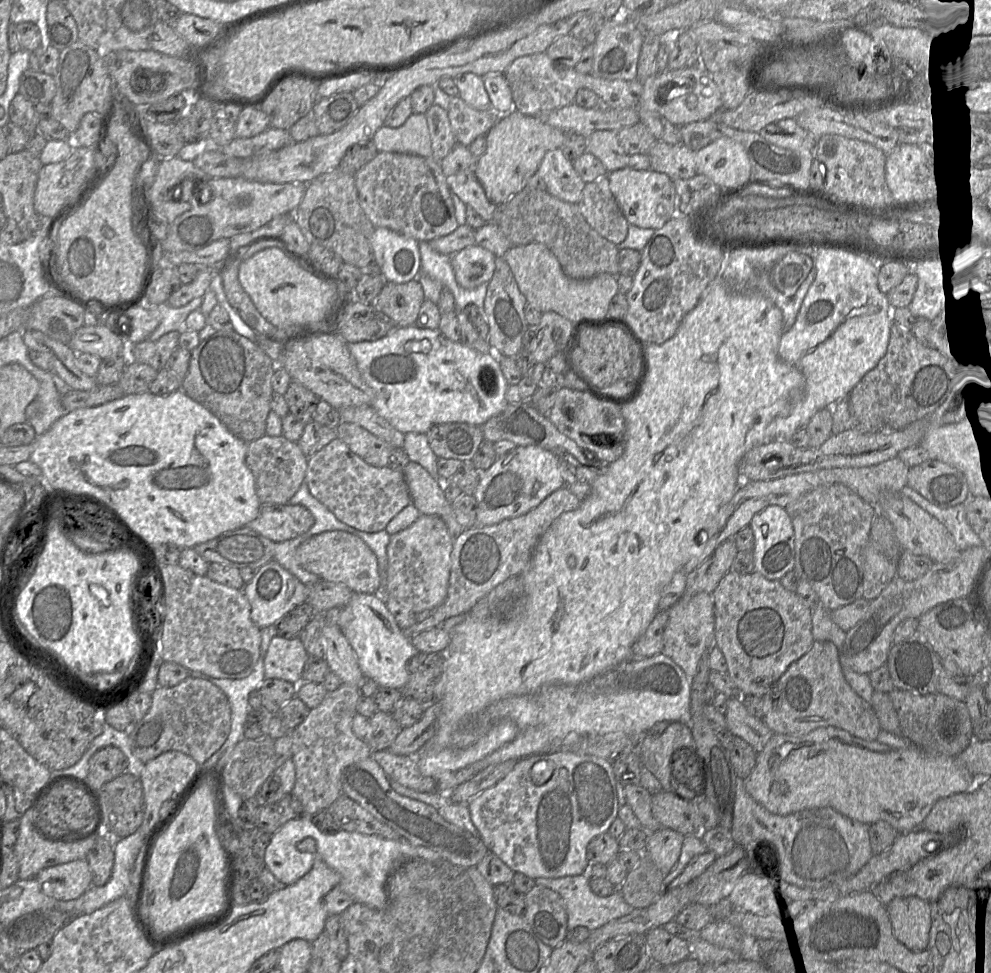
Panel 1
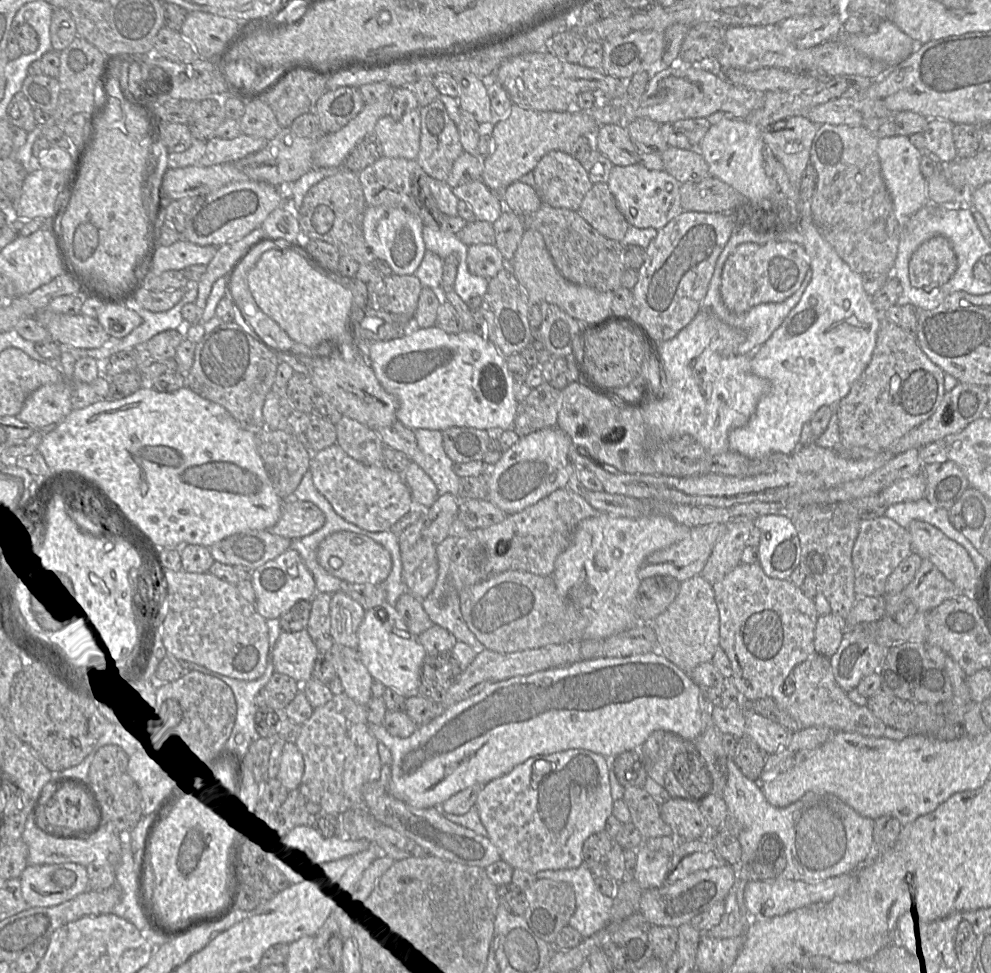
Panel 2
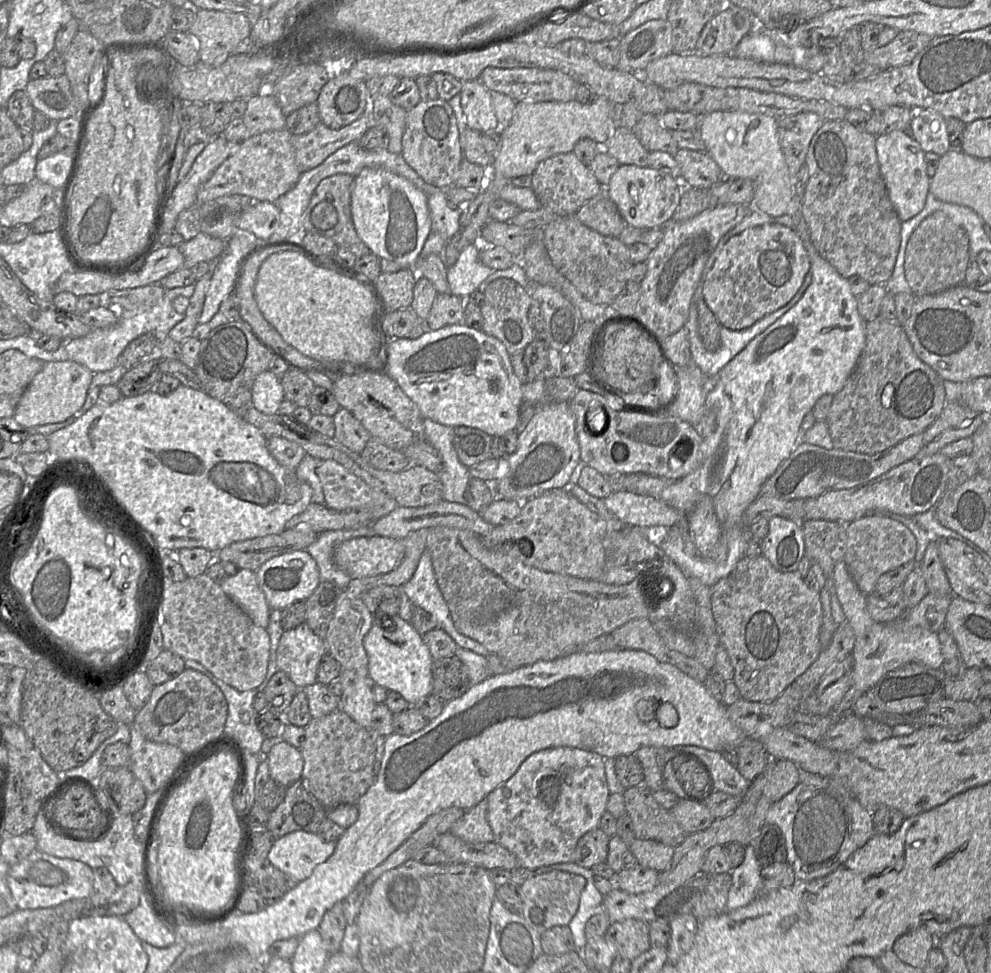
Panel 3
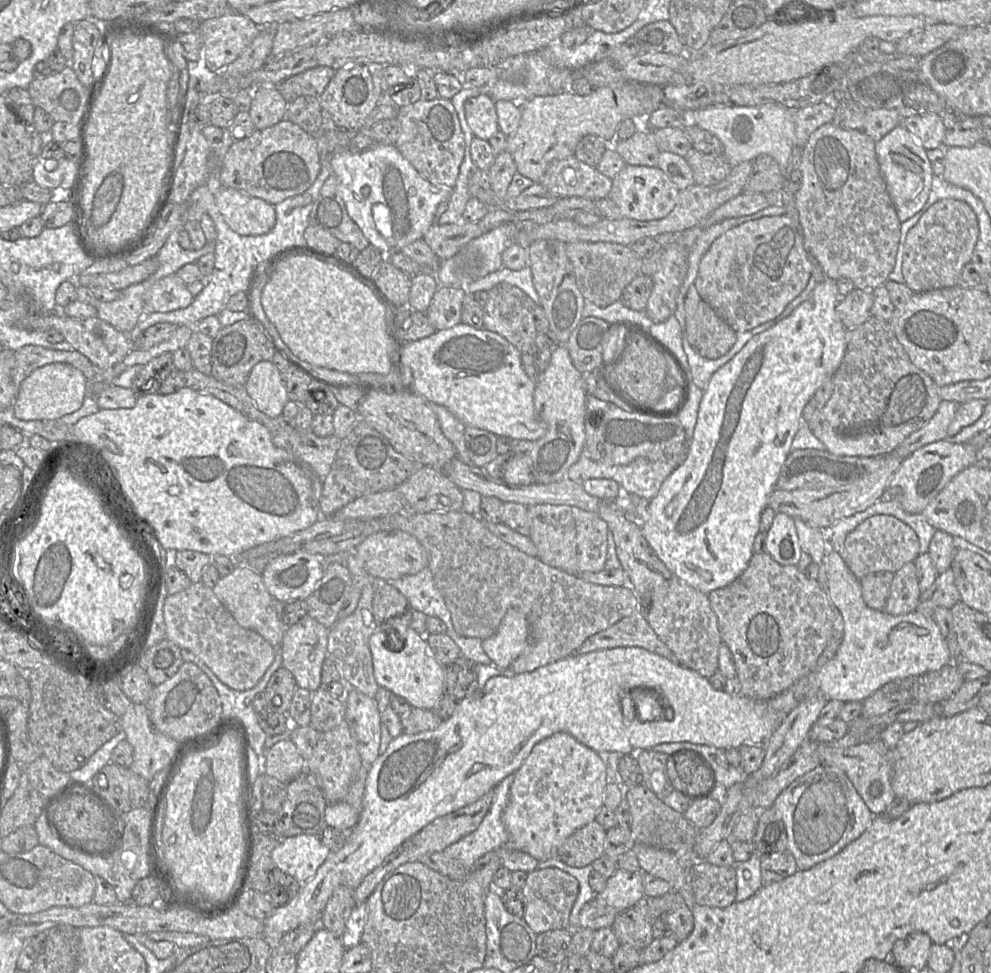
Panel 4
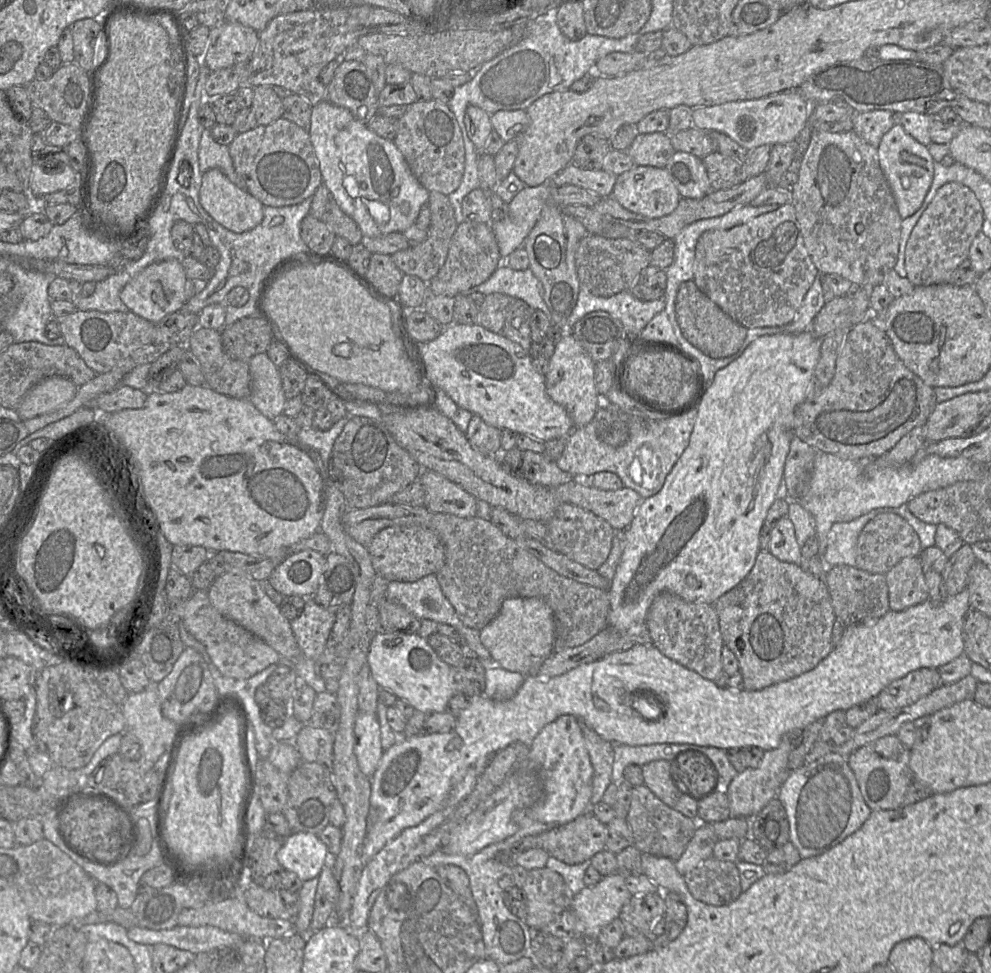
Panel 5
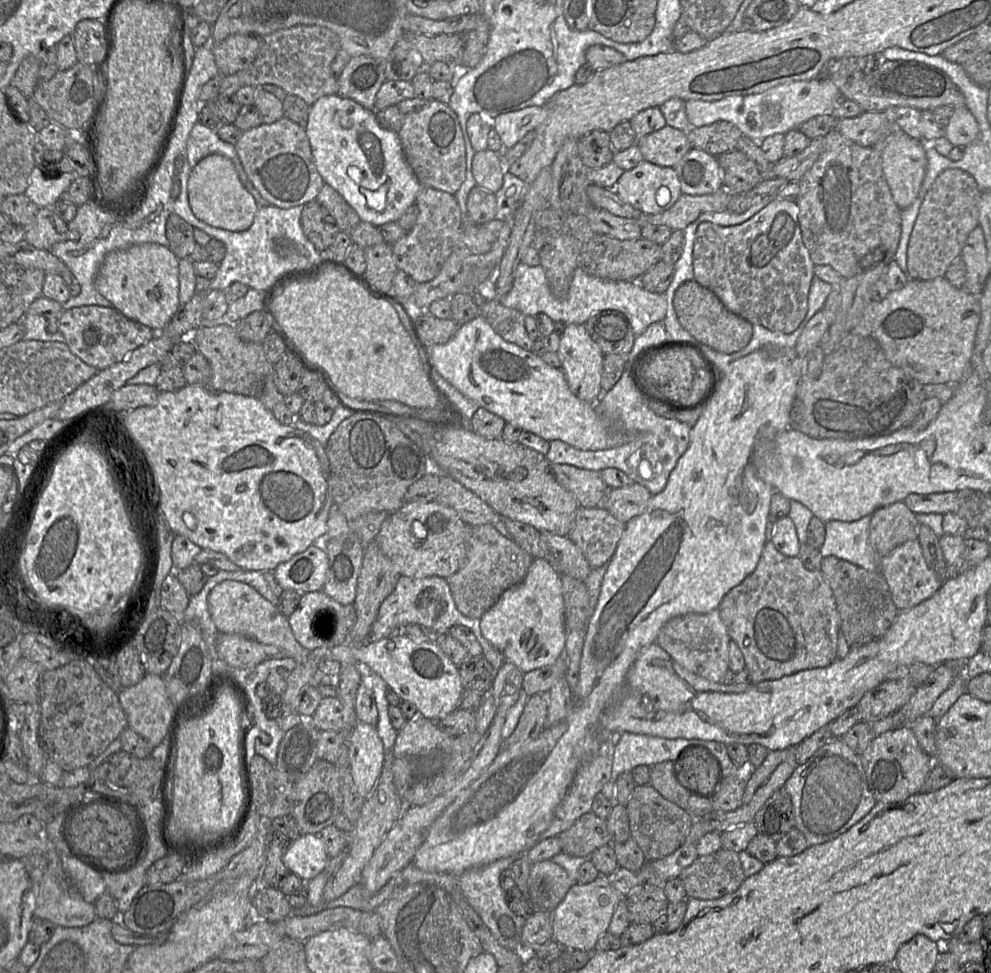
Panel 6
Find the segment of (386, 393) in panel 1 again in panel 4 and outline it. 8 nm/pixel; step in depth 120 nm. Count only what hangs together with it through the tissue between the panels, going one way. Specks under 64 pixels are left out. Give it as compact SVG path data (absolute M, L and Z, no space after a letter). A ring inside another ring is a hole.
M459 323L448 329L437 330L420 340L401 341L397 366L403 382L402 387L407 392L415 393L430 403L444 406L465 426L486 430L496 436L534 442L546 434L547 425L536 416L536 382L525 373L521 356L522 352L499 334Z

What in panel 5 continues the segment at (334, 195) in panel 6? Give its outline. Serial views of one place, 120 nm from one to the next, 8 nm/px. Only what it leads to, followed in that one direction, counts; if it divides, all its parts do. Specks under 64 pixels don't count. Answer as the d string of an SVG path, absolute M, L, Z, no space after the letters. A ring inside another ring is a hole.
M323 182L312 196L309 213L323 222L336 237L346 239L352 246L361 243L362 232L359 226L340 209L332 193Z

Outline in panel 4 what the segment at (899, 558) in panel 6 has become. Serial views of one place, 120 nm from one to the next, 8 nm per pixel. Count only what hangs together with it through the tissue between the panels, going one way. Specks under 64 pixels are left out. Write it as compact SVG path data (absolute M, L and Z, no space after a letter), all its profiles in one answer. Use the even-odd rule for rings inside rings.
M906 563L895 573L884 611L891 615L903 615L916 611L921 596L916 566Z

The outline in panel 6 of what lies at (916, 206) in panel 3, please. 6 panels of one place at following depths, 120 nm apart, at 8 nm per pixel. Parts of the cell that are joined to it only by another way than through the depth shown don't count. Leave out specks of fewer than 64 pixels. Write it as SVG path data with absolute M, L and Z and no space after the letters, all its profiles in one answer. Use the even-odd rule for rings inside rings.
M895 129L885 138L881 152L881 166L892 197L897 206L904 210L917 198L927 168L926 147L929 143L909 137L904 131Z

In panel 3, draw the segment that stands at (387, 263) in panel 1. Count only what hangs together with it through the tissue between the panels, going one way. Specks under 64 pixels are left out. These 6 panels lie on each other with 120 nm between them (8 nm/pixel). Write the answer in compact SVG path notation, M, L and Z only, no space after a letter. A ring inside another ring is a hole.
M364 168L354 176L354 187L351 191L351 214L359 238L373 254L381 259L397 263L402 269L414 267L431 233L428 196L423 191L409 180L387 170Z

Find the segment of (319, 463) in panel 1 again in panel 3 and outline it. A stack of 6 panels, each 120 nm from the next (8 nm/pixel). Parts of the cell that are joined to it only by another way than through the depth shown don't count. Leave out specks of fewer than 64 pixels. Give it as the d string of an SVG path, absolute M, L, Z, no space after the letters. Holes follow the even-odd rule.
M322 460L316 468L324 493L324 504L333 510L370 507L374 520L398 507L388 494L369 486L334 460Z

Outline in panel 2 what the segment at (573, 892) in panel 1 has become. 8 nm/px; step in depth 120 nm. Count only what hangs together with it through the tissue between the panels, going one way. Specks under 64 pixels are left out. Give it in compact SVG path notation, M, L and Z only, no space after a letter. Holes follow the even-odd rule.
M587 865L577 868L543 870L535 874L536 879L551 879L570 884L576 897L576 910L568 925L576 929L583 938L602 930L611 921L613 897L603 895L594 883L594 876Z

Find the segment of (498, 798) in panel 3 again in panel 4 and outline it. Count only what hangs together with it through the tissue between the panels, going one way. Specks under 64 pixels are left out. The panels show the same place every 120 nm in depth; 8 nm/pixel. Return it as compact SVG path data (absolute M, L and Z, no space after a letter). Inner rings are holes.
M557 732L538 742L514 775L503 813L503 822L510 835L509 846L505 848L523 851L538 861L556 857L557 848L576 830L595 820L604 806L604 791L608 783L604 755L566 732Z

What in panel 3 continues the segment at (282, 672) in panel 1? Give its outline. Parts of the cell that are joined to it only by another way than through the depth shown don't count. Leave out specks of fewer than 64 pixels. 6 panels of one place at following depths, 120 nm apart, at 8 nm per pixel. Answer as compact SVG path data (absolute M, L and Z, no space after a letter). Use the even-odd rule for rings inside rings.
M303 622L281 635L276 650L277 668L298 688L304 688L317 682L318 666L325 653L325 641Z

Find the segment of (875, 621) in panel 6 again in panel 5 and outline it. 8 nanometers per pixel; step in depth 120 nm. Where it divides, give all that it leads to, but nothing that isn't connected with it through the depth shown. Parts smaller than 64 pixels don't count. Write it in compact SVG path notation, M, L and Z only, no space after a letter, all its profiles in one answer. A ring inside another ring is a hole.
M837 565L827 567L823 579L829 589L836 620L841 621L845 627L877 620L890 611L888 585L884 574Z

